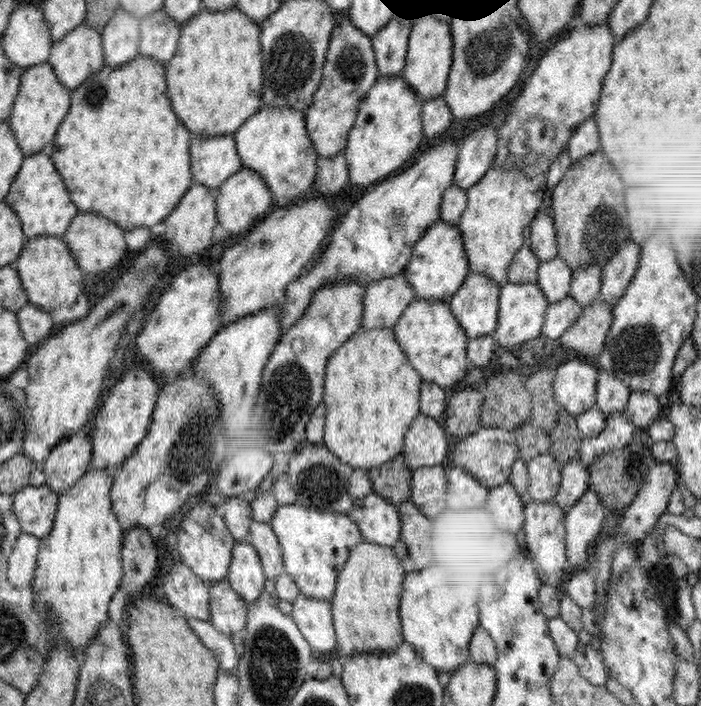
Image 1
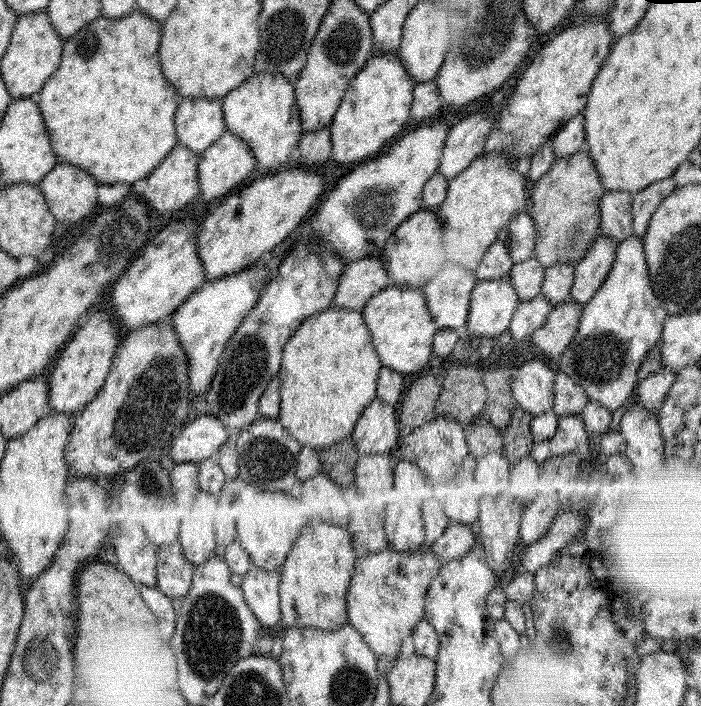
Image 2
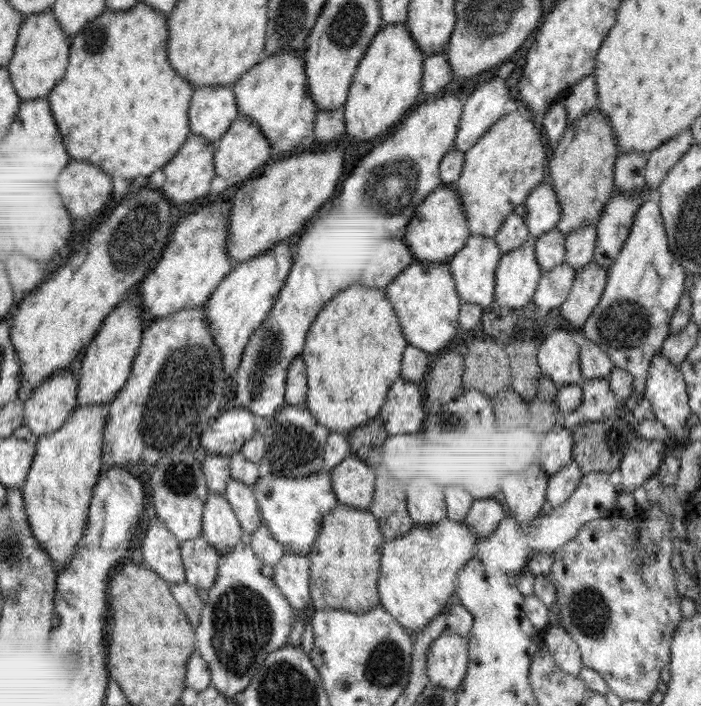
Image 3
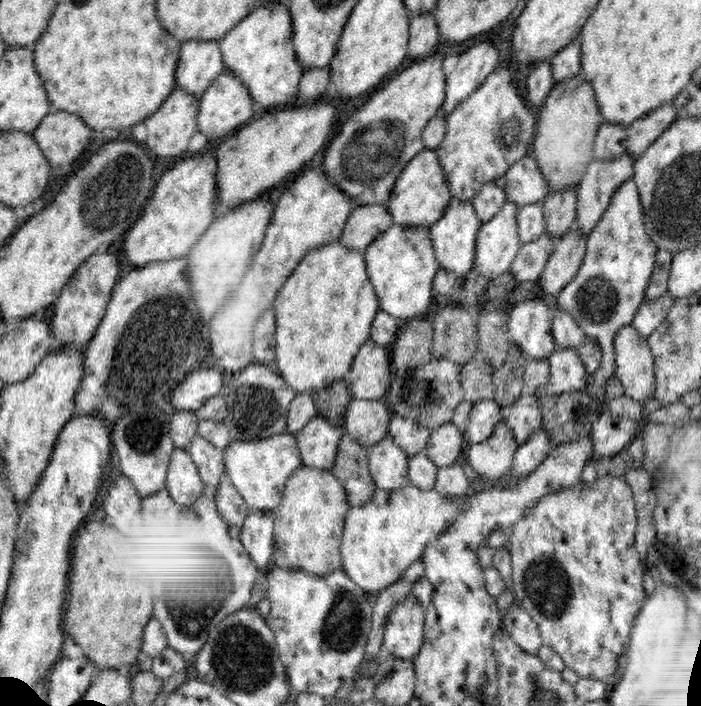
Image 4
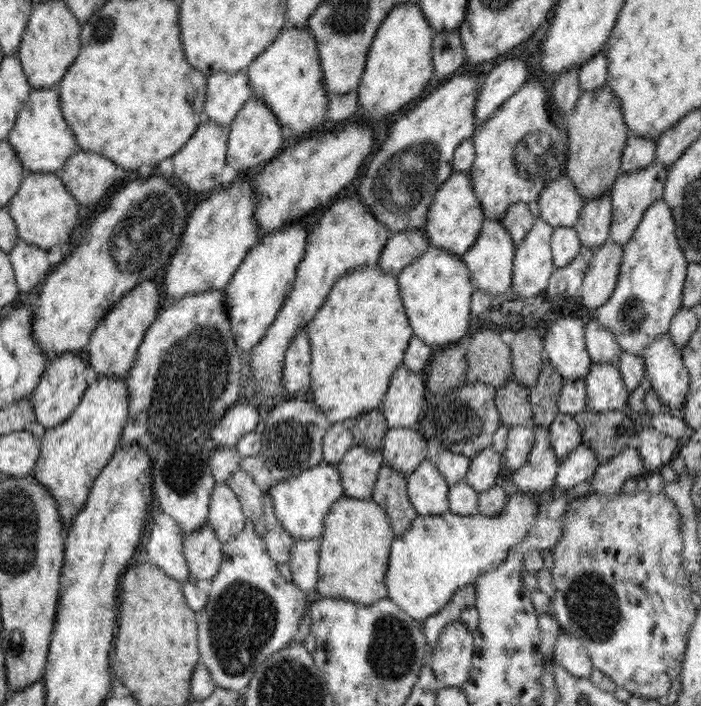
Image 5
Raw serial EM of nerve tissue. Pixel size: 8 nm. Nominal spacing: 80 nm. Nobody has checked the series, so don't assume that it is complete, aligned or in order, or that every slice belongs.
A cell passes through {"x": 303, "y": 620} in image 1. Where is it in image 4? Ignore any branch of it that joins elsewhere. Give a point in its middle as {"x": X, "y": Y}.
{"x": 257, "y": 531}

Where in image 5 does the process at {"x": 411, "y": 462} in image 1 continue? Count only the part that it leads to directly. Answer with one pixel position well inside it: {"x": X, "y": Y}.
{"x": 404, "y": 403}

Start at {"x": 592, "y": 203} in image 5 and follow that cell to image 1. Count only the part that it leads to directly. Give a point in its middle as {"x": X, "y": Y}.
{"x": 585, "y": 285}

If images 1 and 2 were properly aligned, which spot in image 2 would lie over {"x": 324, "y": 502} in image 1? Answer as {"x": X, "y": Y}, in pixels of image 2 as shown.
{"x": 269, "y": 482}

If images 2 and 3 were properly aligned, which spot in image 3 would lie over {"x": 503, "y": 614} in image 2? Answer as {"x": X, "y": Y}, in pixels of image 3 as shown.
{"x": 529, "y": 590}

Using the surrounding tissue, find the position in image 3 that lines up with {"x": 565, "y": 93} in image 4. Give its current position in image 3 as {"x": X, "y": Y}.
{"x": 587, "y": 116}

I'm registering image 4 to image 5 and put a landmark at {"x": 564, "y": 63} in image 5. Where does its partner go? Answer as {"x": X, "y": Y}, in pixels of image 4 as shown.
{"x": 545, "y": 39}

